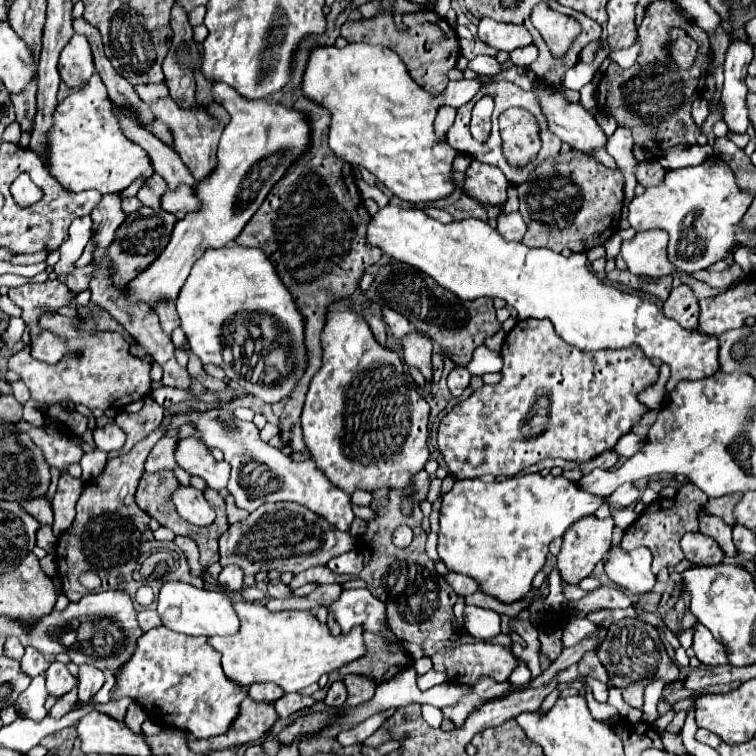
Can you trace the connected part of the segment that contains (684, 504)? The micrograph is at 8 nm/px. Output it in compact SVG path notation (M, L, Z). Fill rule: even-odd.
M686 483L686 485L680 485L678 489L678 495L672 497L672 499L658 499L660 503L656 505L650 505L624 533L624 539L622 539L622 549L624 551L630 551L630 549L636 549L640 545L649 545L649 549L652 552L652 573L656 575L662 567L670 567L670 565L676 565L684 559L684 553L680 549L680 537L688 531L698 531L698 521L696 521L696 513L700 509L708 511L710 515L718 515L722 517L728 525L732 525L732 507L736 505L736 501L740 499L742 495L740 493L728 493L724 497L718 497L718 499L712 499L708 495L704 495L704 491L700 491L694 483Z

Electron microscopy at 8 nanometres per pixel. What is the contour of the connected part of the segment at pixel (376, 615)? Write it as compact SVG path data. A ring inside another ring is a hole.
M368 589L342 591L338 601L326 605L326 611L330 615L334 615L342 633L348 633L352 627L362 627L364 631L370 631L370 633L380 635L384 639L394 639L396 643L402 643L414 659L420 659L424 655L424 651L418 645L412 645L408 641L398 641L392 635L392 631L386 623L384 603L380 603L380 599L372 597Z

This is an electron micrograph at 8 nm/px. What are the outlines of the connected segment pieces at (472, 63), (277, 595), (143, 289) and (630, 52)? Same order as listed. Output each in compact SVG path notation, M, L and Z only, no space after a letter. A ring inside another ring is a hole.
M476 55L468 61L468 69L480 73L480 75L494 75L500 71L500 63L494 57L488 55Z
M276 583L276 585L270 585L270 587L268 587L268 595L270 595L272 599L288 599L288 597L292 597L294 593L292 593L292 589L290 589L288 585Z
M214 81L212 97L232 117L226 125L220 145L218 163L212 173L194 185L194 195L200 199L200 209L176 221L166 249L148 269L124 287L124 297L130 303L146 303L150 309L164 301L174 301L194 265L208 247L226 247L236 241L244 225L266 199L272 185L292 165L292 159L308 147L308 123L300 111L292 111L278 103L262 99L246 99L228 83Z
M637 39L634 44L628 48L620 51L612 51L610 58L616 62L621 68L628 69L636 63L638 55L641 50L641 44Z

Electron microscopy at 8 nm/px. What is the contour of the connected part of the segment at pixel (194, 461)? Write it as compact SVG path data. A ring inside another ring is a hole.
M196 437L178 439L176 461L190 475L202 477L210 489L224 489L230 479L230 465L226 461L216 461L210 451Z

